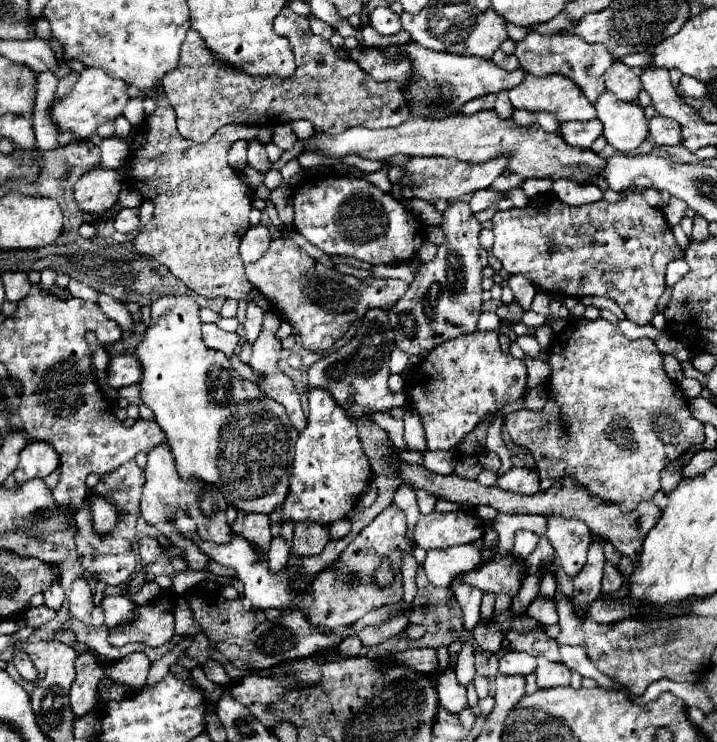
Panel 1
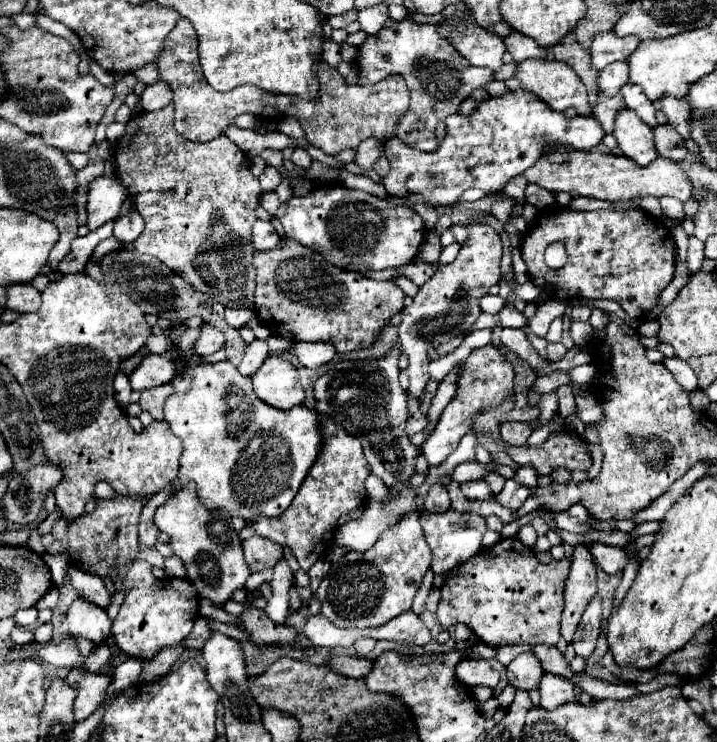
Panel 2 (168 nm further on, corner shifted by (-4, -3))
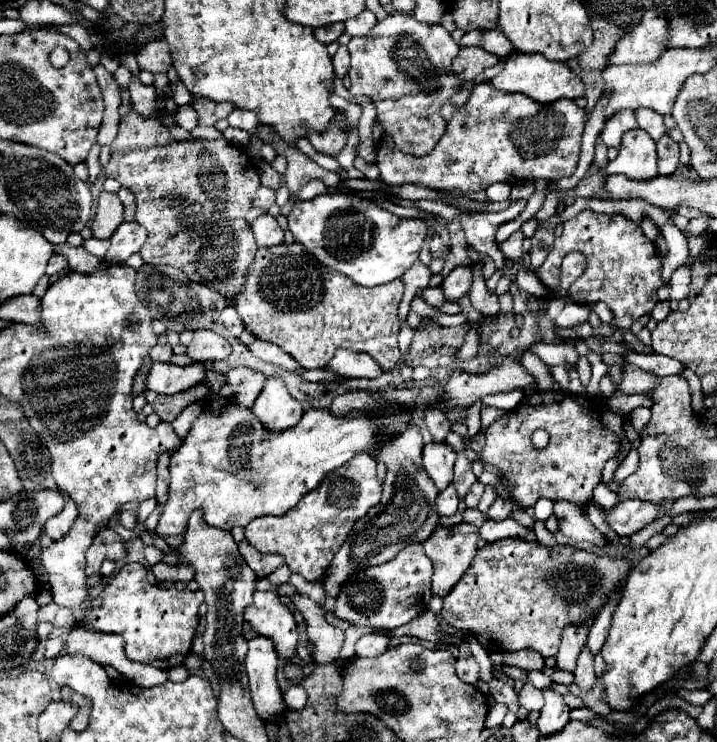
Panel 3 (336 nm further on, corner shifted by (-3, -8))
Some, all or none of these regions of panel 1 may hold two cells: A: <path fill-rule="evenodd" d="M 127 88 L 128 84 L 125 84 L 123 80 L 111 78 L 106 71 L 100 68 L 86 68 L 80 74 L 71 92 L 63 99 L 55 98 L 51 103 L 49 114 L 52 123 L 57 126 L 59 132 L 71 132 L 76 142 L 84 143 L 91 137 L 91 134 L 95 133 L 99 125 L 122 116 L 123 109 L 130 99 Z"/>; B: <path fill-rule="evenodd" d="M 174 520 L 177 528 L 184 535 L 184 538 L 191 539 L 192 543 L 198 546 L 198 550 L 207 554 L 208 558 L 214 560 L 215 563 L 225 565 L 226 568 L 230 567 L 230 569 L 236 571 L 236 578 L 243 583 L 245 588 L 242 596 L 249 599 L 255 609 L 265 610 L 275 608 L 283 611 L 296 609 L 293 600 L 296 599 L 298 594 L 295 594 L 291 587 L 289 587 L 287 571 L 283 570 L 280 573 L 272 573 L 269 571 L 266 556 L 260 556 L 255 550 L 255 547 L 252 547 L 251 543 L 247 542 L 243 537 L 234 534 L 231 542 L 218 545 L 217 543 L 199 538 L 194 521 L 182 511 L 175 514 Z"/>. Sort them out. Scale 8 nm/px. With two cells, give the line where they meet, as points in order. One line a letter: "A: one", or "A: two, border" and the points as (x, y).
A: one
B: one

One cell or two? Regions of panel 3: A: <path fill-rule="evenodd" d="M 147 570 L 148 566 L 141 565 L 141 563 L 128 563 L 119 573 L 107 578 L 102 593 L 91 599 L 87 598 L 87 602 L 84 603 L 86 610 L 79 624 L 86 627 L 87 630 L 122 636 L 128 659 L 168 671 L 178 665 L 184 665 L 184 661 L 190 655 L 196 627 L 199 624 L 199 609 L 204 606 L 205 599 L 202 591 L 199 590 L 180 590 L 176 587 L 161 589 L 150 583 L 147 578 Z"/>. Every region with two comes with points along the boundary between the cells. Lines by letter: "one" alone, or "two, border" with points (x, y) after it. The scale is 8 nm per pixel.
A: one

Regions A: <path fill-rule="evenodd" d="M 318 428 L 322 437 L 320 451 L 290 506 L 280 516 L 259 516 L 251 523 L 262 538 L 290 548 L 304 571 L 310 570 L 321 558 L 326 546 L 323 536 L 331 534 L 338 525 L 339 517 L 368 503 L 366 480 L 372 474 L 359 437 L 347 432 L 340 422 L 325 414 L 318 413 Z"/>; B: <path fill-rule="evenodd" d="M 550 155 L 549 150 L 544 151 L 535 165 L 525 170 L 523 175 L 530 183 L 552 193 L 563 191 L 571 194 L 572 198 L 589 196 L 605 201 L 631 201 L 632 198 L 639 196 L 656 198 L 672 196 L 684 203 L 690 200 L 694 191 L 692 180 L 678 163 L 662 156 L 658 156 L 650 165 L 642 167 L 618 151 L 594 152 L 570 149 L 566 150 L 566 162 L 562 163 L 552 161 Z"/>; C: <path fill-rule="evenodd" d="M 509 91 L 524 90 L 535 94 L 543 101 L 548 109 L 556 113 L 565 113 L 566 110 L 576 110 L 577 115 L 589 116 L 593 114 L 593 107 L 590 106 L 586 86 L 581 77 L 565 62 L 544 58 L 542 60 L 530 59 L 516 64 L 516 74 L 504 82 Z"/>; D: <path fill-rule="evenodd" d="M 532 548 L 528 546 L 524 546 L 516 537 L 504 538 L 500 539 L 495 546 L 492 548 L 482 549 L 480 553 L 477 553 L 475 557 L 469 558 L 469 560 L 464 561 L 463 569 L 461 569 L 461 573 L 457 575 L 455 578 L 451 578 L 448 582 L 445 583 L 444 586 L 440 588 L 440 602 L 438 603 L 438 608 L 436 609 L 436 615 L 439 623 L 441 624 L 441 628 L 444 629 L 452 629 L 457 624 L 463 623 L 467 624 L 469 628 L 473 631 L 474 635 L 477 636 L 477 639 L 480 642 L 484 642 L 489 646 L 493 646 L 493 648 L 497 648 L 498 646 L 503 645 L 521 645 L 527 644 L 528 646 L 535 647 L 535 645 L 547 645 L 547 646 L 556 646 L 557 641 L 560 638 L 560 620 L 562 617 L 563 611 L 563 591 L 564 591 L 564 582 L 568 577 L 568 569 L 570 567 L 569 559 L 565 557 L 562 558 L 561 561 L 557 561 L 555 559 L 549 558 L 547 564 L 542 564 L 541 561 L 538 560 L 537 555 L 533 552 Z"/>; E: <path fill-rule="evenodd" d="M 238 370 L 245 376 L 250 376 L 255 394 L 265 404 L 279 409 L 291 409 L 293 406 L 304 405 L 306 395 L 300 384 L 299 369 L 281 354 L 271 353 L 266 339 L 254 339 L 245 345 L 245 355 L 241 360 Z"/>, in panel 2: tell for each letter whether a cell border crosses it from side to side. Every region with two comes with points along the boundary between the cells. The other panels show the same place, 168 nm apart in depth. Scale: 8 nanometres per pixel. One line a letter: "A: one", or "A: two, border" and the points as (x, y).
A: one
B: one
C: one
D: one
E: two, border (270, 352), (259, 367), (249, 375)

